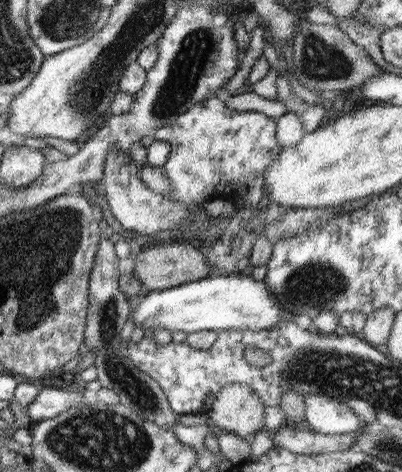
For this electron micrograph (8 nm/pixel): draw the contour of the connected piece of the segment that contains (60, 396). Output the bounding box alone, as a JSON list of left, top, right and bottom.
[26,386,86,422]

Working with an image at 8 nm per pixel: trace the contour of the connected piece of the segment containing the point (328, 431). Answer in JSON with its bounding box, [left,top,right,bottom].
[305,393,364,436]

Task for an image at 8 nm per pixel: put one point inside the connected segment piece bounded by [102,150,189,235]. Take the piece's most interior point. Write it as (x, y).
(137, 208)

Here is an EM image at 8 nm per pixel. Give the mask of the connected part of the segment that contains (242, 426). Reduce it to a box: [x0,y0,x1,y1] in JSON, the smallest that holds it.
[206,383,265,440]

